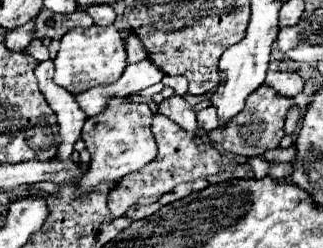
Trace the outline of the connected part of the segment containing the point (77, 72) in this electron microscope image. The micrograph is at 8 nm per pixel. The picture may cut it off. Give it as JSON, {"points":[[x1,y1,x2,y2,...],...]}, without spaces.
{"points":[[113,25,73,29,61,39,61,49,55,59,55,83,77,95,97,85,115,83,123,75,125,67,125,43]]}

